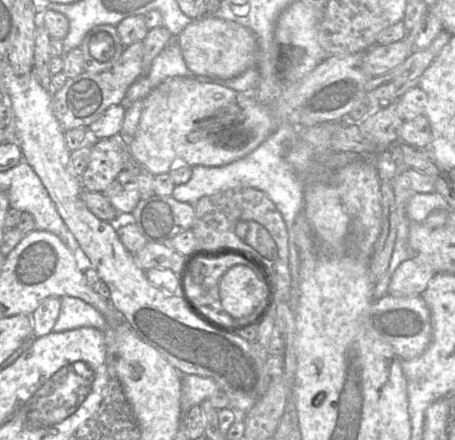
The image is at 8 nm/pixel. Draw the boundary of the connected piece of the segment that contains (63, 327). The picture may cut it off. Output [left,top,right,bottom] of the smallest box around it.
[52,296,108,333]

